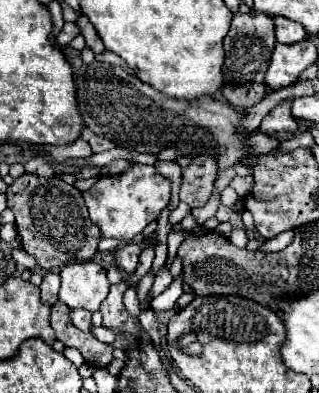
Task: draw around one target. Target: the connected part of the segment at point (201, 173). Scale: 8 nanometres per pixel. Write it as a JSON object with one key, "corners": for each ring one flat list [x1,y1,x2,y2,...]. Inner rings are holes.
{"corners":[[213,156,193,158,191,164,183,168,183,182,179,190,181,202,189,204,191,208,205,206,213,192,215,176,217,176,217,162]]}

